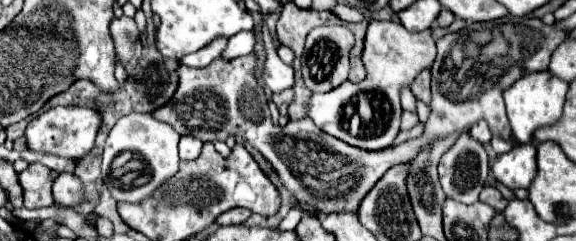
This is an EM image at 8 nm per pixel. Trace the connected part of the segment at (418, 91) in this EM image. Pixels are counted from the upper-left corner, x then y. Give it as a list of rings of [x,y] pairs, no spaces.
[[[422,70],[422,74],[418,74],[412,84],[412,94],[424,104],[430,104],[430,70]]]

